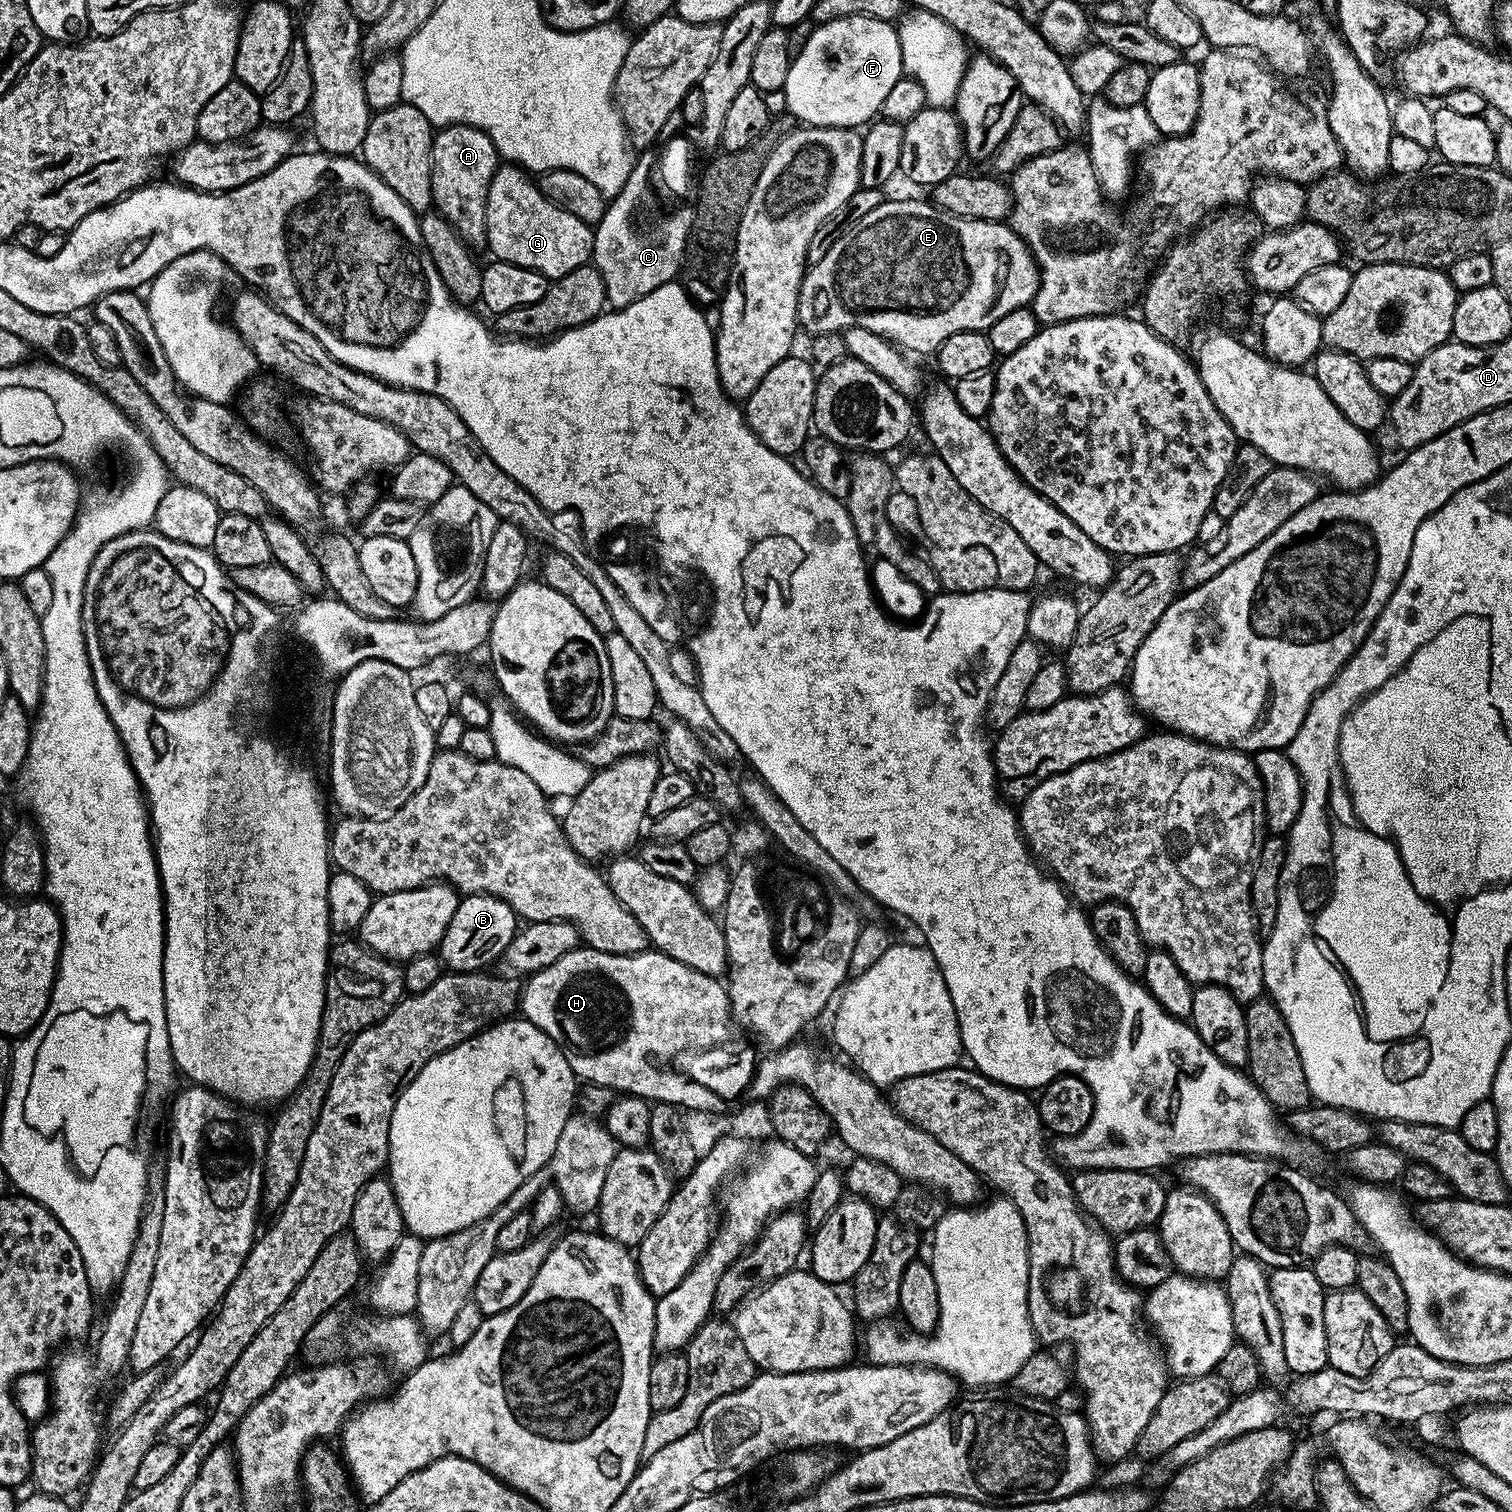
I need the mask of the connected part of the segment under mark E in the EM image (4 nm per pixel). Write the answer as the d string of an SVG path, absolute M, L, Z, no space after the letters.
M885 199L883 204L874 206L874 210L870 210L870 214L866 214L854 224L849 224L838 238L838 242L834 242L834 246L830 246L830 254L825 254L822 257L822 262L811 265L805 271L804 280L800 283L798 310L796 311L796 319L803 331L805 328L808 334L821 336L827 332L843 334L851 328L861 328L883 336L884 339L892 341L901 349L907 350L906 348L909 348L912 352L934 354L942 346L942 342L946 342L946 338L950 338L950 334L958 334L966 330L984 332L990 326L994 326L994 322L998 322L998 318L1010 314L1010 310L1027 308L1031 305L1034 294L1040 285L1040 270L1036 267L1036 259L1024 244L1023 238L1012 227L1007 223L995 220L967 220L951 216L950 213L943 212L927 199L924 200Z

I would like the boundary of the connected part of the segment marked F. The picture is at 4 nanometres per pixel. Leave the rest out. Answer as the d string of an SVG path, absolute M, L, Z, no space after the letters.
M869 16L838 18L811 30L813 32L809 34L808 41L801 48L799 45L798 51L792 57L790 74L786 74L782 91L787 111L797 121L818 128L856 130L867 125L879 113L882 102L886 102L886 94L890 94L894 82L902 78L904 67L899 31L889 21Z

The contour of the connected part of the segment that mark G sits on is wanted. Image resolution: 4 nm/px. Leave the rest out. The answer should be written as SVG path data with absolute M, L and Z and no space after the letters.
M512 162L505 163L496 169L494 178L490 182L490 194L486 206L488 219L487 251L493 252L496 260L505 260L514 266L526 266L530 270L538 270L549 281L554 281L559 276L570 274L579 264L589 263L592 255L593 229L586 222L574 218L566 210L562 210L554 202L550 202L542 194L539 183L524 168Z

